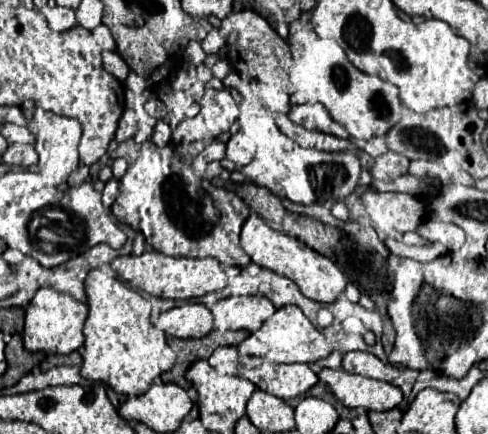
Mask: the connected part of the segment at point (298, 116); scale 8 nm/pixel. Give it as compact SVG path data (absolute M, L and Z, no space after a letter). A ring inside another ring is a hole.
M300 104L292 106L290 120L296 122L296 126L304 126L306 130L318 130L334 136L346 136L344 128L332 118L324 104Z

